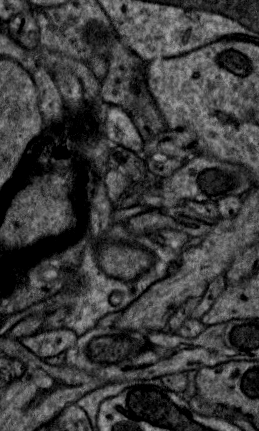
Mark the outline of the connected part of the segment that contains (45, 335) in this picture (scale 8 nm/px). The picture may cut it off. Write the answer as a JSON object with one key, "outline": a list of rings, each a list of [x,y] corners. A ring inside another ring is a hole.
{"outline":[[[67,328],[41,330],[18,339],[20,343],[41,359],[56,356],[73,347],[78,339],[76,333]]]}

